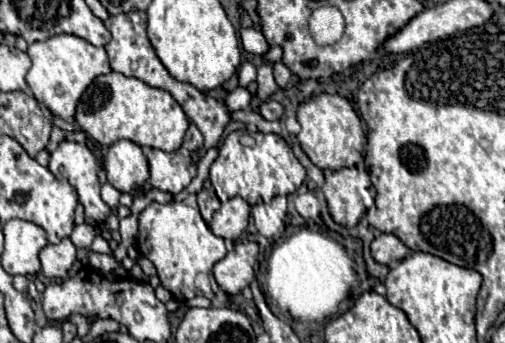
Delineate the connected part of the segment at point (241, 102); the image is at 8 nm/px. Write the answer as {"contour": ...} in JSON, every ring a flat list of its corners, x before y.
{"contour":[[238,86,236,90,232,90,232,92,224,98,224,104,228,106,230,112,236,112,236,110,246,108,246,106,250,104,250,100,252,100,250,92,248,92,246,88,240,88,240,86]]}

